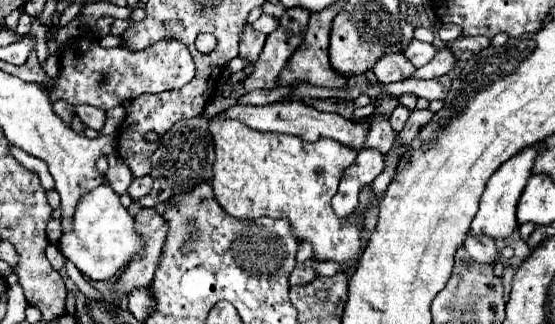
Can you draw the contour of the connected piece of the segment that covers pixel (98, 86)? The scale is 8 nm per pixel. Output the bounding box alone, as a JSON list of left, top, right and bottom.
[45,38,195,110]

